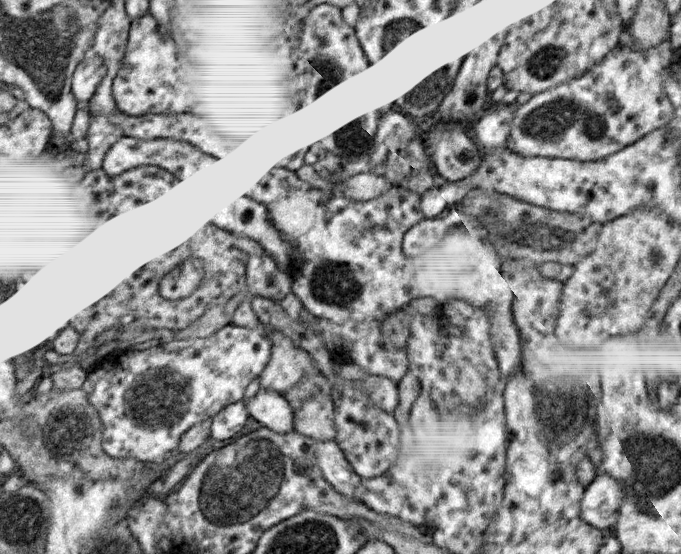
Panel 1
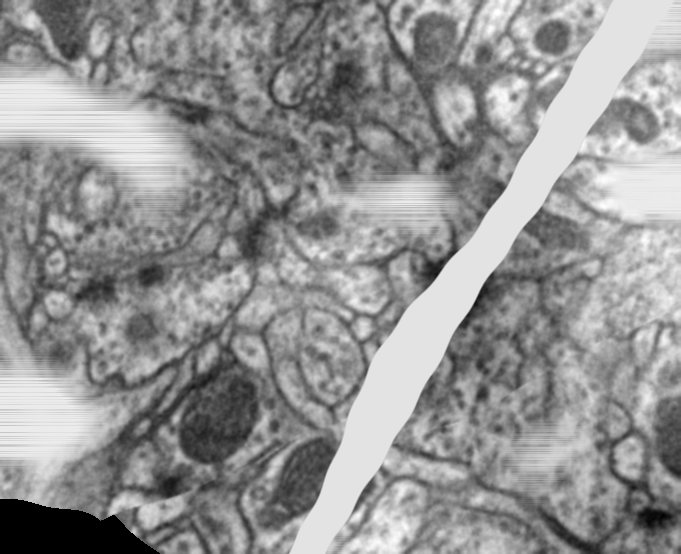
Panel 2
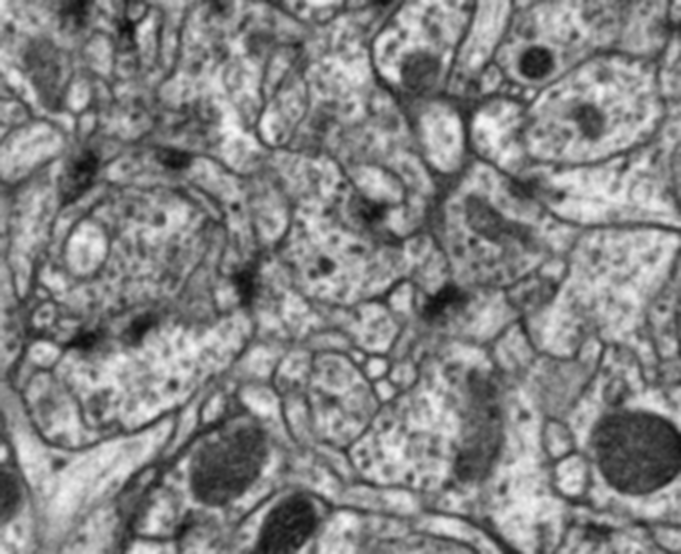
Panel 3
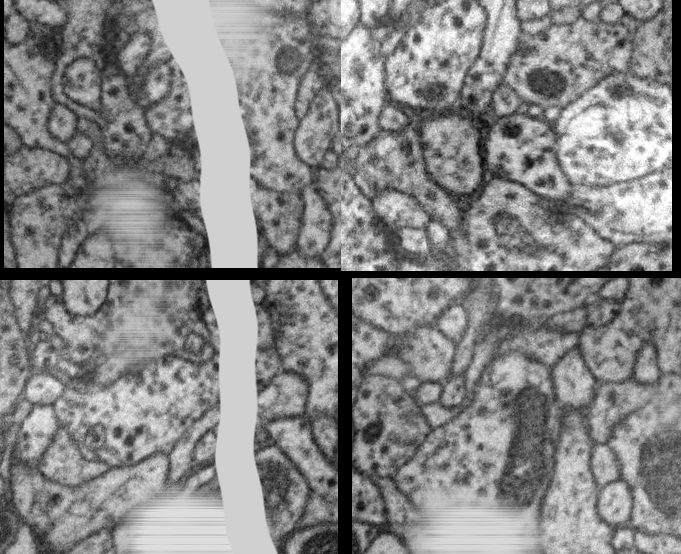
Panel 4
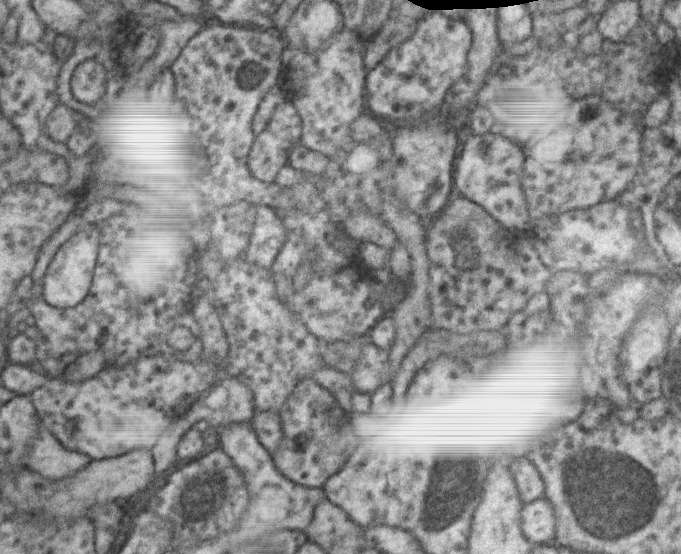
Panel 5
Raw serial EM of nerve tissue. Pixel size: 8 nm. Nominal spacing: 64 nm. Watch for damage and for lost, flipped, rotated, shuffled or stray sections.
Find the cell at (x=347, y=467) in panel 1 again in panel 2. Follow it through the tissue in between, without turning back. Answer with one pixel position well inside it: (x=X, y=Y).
(x=286, y=375)

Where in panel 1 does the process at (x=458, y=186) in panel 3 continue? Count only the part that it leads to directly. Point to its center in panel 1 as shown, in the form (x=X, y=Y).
(x=522, y=232)

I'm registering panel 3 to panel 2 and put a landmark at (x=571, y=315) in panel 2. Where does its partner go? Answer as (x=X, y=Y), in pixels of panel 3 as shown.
(x=542, y=322)

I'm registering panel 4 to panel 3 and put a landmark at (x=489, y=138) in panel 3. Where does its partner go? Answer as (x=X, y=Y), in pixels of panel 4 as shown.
(x=511, y=158)

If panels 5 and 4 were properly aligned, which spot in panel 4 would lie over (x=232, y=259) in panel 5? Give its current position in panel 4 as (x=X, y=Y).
(x=288, y=244)

